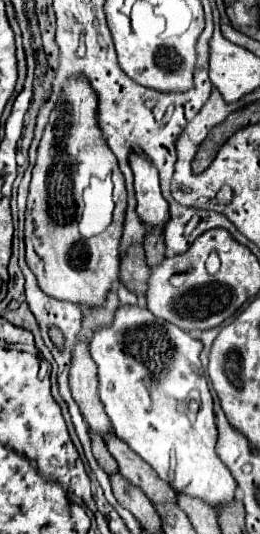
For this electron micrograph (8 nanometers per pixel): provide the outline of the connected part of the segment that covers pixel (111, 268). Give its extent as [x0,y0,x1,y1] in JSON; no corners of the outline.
[25,77,127,307]

